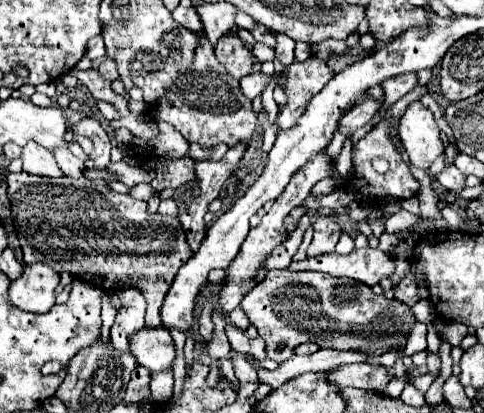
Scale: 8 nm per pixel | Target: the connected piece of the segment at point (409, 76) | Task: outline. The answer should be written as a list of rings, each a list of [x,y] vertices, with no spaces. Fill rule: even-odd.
[[[406,73],[406,75],[398,75],[398,77],[390,77],[390,81],[382,81],[380,85],[384,89],[384,97],[386,103],[378,110],[378,114],[387,110],[392,103],[396,103],[400,97],[404,97],[408,91],[412,91],[416,87],[416,75],[414,73]]]

